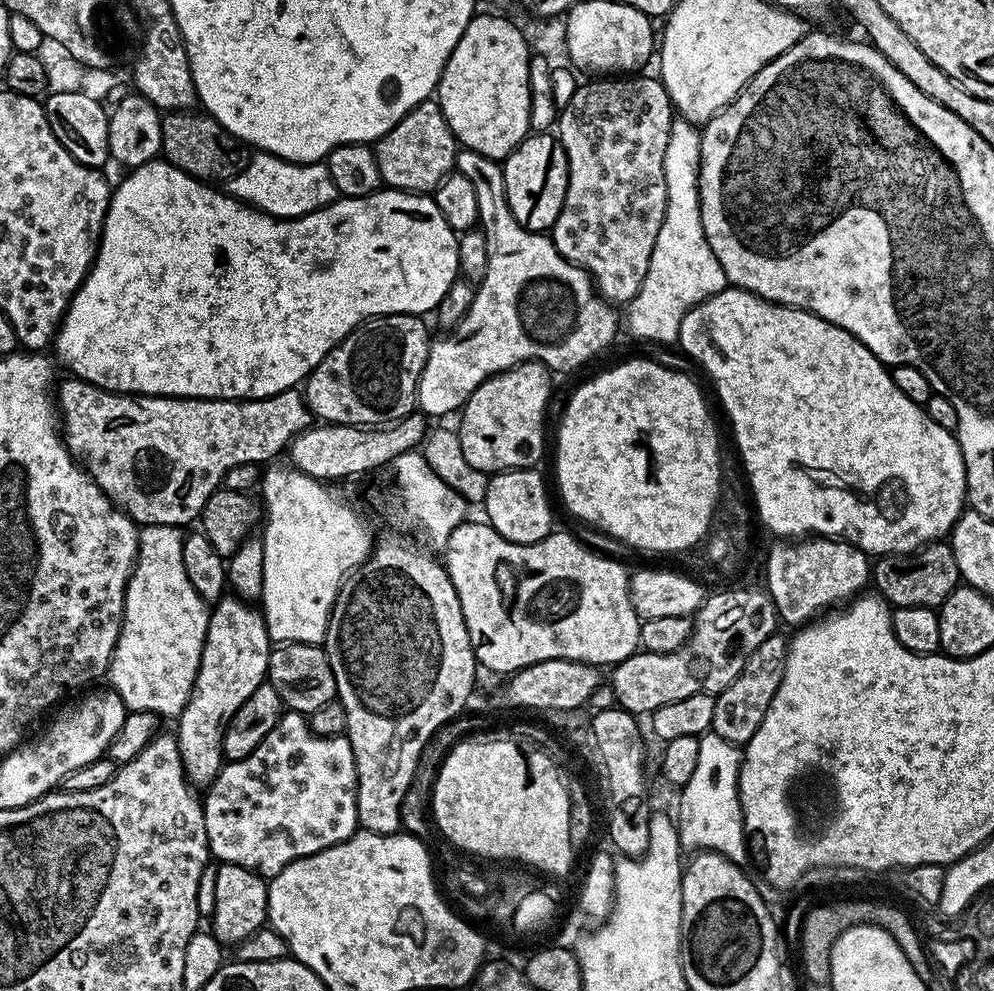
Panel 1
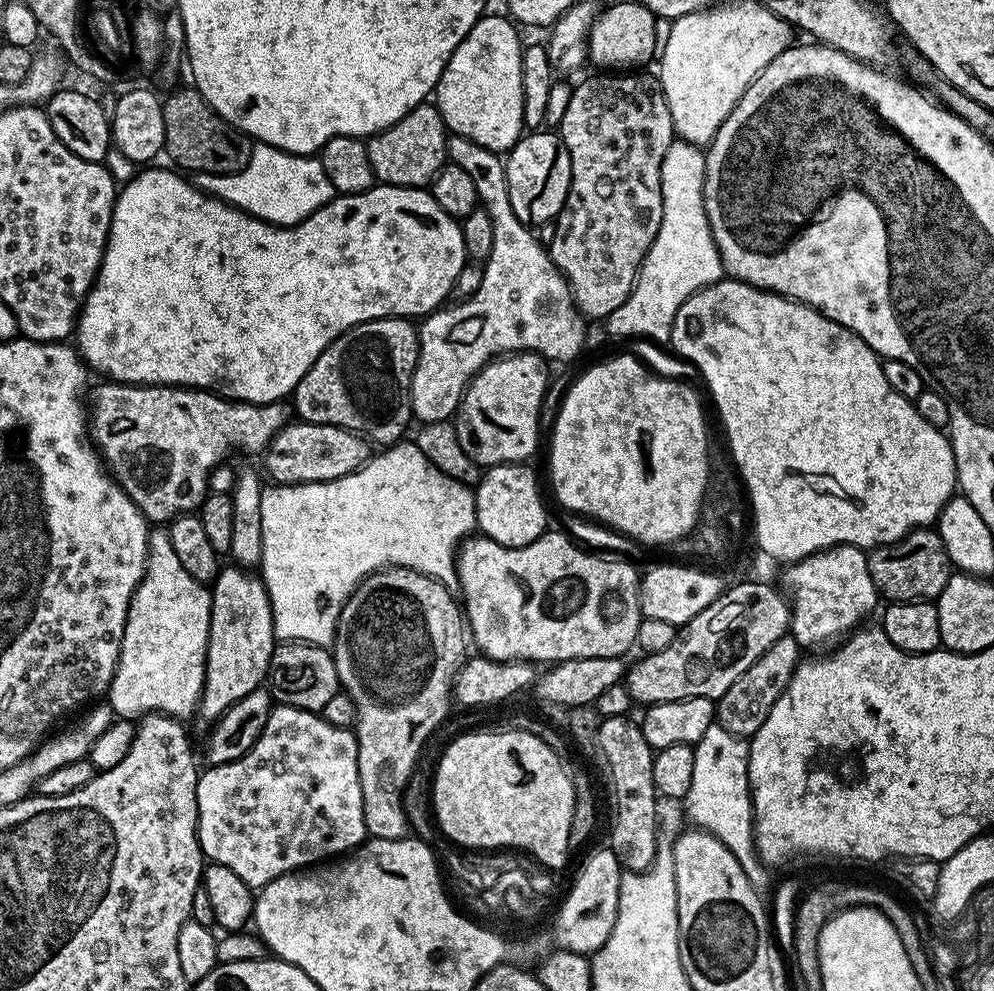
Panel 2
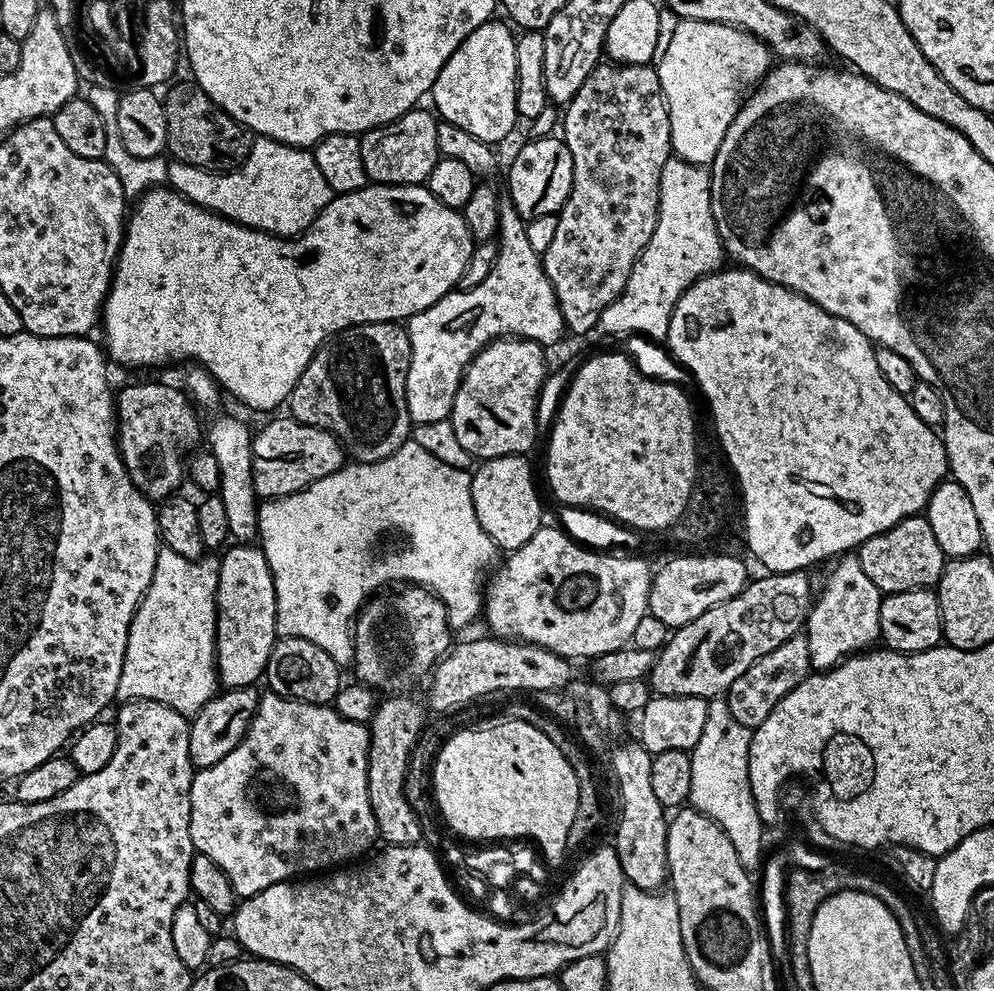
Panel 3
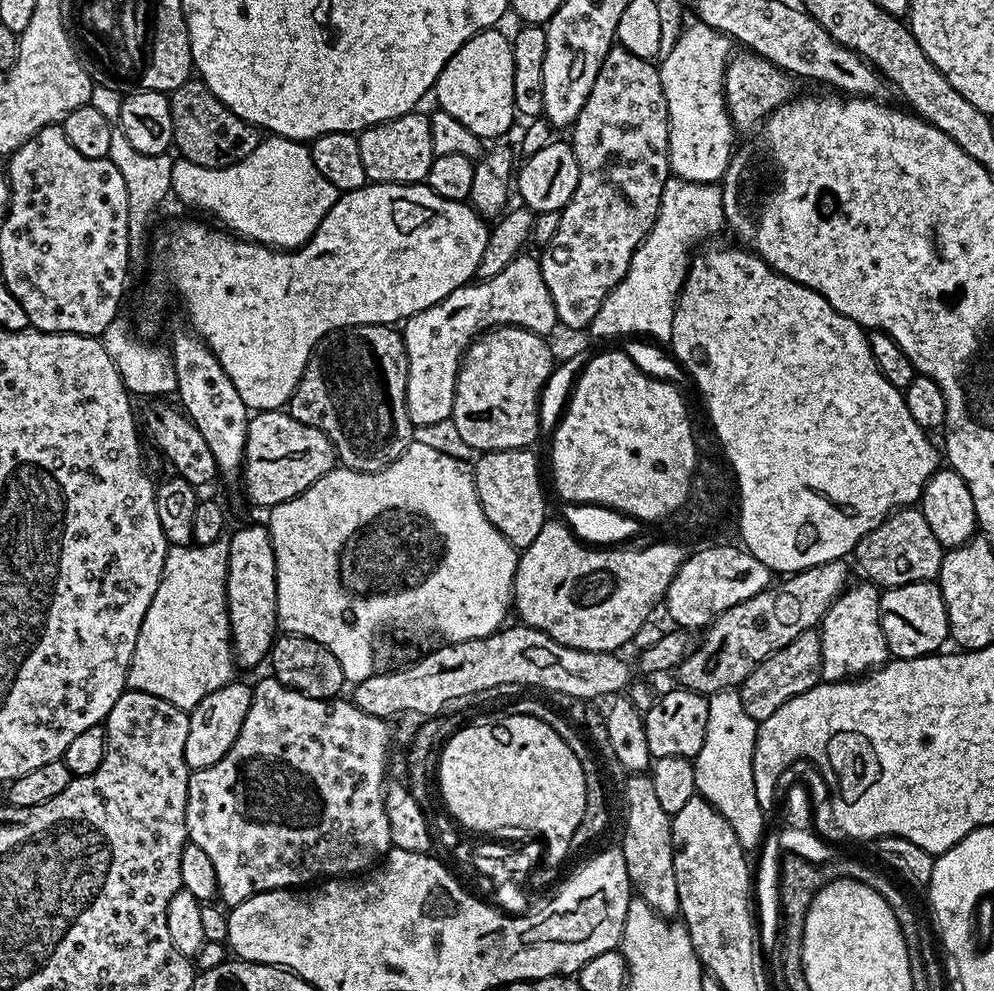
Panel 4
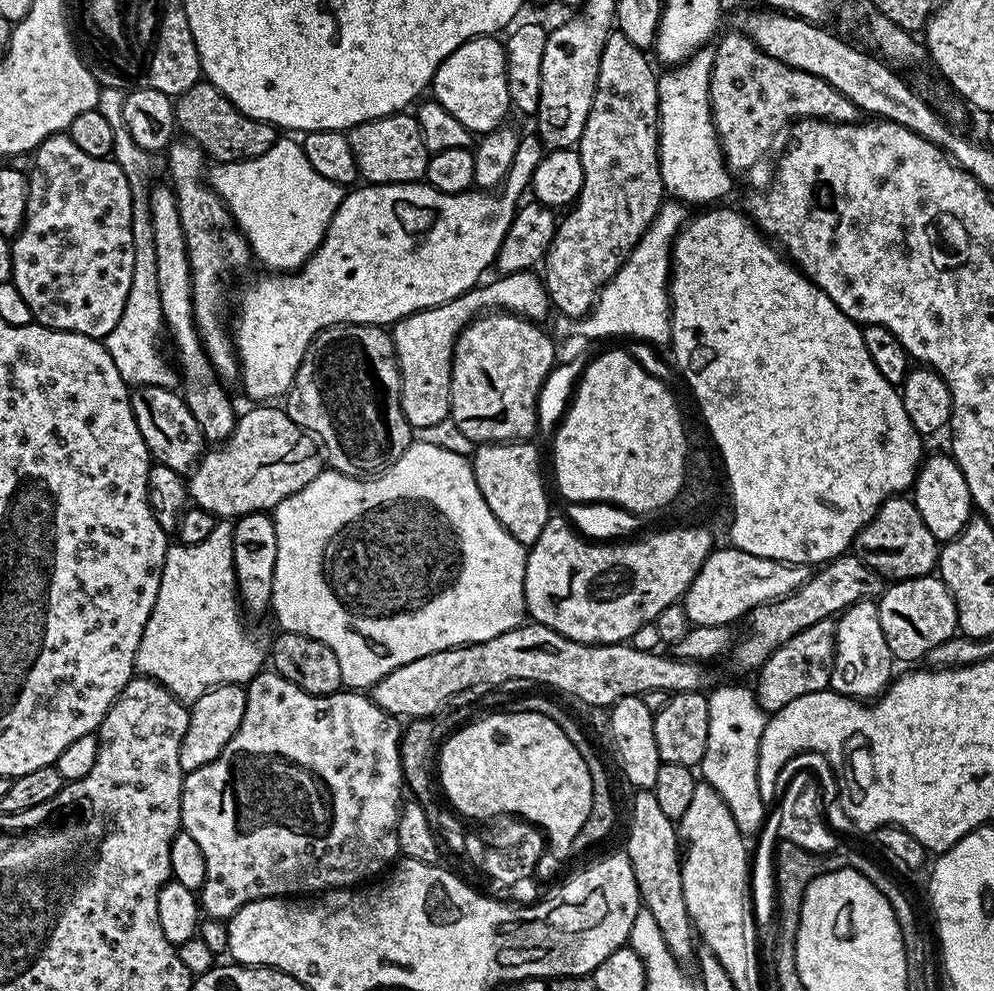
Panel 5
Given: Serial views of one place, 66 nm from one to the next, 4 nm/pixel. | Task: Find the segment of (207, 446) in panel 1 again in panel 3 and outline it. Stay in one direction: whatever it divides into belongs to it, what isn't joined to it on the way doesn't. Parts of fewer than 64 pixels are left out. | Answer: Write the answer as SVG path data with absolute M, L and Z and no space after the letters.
M128 384L121 390L121 392L119 389L114 396L114 403L116 405L116 439L120 445L120 457L126 466L126 470L130 474L130 478L134 482L134 486L138 486L138 490L143 496L147 496L148 499L153 502L163 502L179 489L176 487L179 486L180 479L184 480L186 476L186 455L184 456L183 450L180 449L180 444L182 447L188 448L199 438L199 436L200 439L202 436L202 424L200 428L199 422L196 421L196 415L198 415L198 412L194 407L193 401L189 399L179 387L177 388L178 389L171 388L168 384Z

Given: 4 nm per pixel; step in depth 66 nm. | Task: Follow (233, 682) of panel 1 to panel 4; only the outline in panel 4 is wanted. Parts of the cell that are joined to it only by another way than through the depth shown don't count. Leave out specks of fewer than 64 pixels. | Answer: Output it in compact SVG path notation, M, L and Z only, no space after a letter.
M244 524L227 537L226 606L228 632L232 636L232 654L237 665L256 668L269 659L272 641L278 635L276 623L276 559L267 527Z

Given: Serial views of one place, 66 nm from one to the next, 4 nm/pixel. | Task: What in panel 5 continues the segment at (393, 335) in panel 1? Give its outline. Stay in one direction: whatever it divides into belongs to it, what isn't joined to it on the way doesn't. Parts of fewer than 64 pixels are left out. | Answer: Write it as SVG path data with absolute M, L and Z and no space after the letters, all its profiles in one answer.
M333 324L331 328L325 328L312 339L312 344L306 350L302 362L296 371L296 377L291 388L286 393L286 411L288 417L292 419L298 427L304 429L309 436L318 441L323 455L326 457L326 464L333 472L340 472L344 476L354 476L357 478L371 478L385 472L413 443L412 427L408 425L406 414L402 410L400 401L400 363L396 360L396 347L392 341L391 331L387 327L378 324Z

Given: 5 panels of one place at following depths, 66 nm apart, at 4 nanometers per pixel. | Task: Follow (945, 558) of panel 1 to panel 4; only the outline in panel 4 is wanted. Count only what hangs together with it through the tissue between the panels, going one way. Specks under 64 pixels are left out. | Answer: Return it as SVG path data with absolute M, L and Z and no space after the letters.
M916 506L897 508L891 516L856 543L854 557L867 579L881 589L897 588L923 580L935 581L940 574L946 549L934 538L930 522Z

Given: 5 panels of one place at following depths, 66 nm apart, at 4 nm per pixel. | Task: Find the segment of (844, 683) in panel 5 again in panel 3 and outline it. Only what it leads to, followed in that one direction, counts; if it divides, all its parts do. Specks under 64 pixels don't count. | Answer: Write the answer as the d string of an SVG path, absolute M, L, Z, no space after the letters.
M841 555L832 566L832 573L824 580L824 589L821 592L819 589L812 608L808 611L806 635L810 646L810 662L816 672L827 672L849 656L871 649L881 639L882 594L878 586L870 582L866 570L862 570L859 555Z

